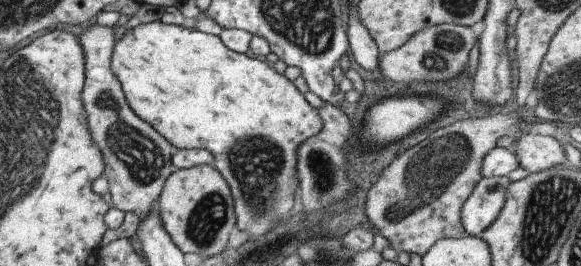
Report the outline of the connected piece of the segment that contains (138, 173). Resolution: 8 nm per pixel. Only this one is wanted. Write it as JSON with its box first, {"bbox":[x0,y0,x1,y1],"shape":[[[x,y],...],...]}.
{"bbox":[76,22,177,220],"shape":[[[92,22],[76,39],[84,55],[84,77],[80,97],[86,113],[86,125],[92,143],[102,153],[103,174],[107,179],[107,191],[110,193],[112,207],[123,213],[132,212],[142,220],[150,213],[152,203],[159,196],[164,180],[177,170],[171,162],[171,155],[176,153],[177,149],[164,137],[160,137],[146,121],[134,115],[128,107],[120,83],[110,69],[110,55],[114,47],[111,27]]]}

